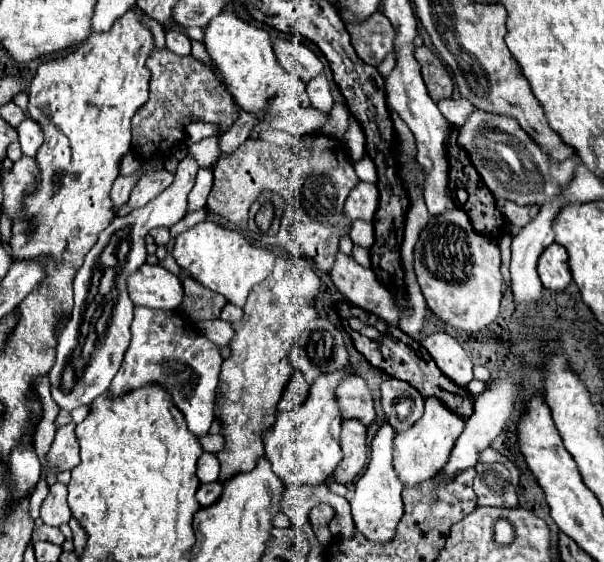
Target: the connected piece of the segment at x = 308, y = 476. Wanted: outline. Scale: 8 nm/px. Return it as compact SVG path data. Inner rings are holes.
M345 365L341 371L321 375L309 391L303 407L291 411L277 411L277 421L263 433L265 457L273 465L273 473L281 477L287 485L317 485L331 477L335 467L341 463L341 423L343 415L337 407L337 383L355 375L353 365Z

